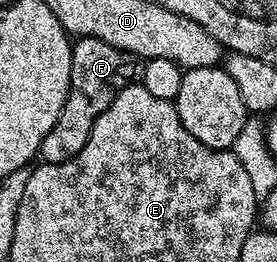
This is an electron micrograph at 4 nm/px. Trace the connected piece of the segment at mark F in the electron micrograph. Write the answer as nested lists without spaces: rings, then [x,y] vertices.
[[[96,36],[79,37],[72,45],[68,97],[62,106],[60,120],[54,122],[50,134],[42,138],[39,159],[46,164],[61,164],[78,155],[82,146],[90,142],[90,130],[94,130],[98,114],[105,112],[117,94],[133,84],[141,72],[141,61],[131,52],[110,46],[110,42],[102,42]]]

